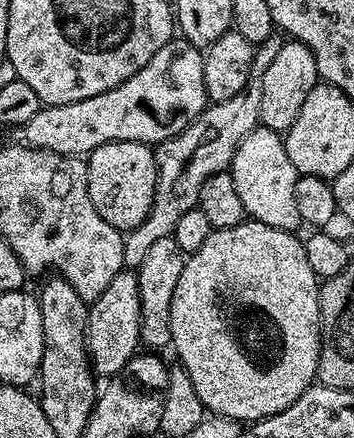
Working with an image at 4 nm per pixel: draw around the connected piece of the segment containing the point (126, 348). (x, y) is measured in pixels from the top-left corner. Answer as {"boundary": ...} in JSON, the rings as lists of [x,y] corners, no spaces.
{"boundary":[[[137,271],[118,272],[116,278],[112,278],[112,282],[108,282],[106,289],[92,301],[89,309],[86,323],[86,350],[90,353],[93,371],[99,377],[117,377],[122,367],[136,355],[140,348],[142,315]]]}

